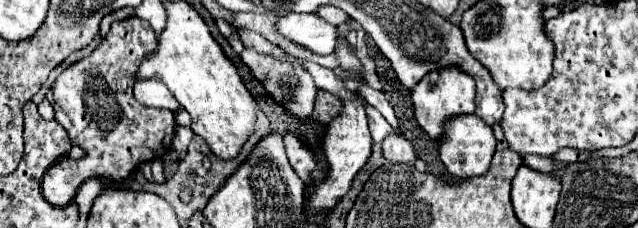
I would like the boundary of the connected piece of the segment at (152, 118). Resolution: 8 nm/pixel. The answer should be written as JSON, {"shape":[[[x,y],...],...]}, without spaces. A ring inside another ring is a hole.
{"shape":[[[140,17],[116,21],[90,57],[62,71],[52,83],[46,99],[52,103],[56,121],[68,131],[70,141],[84,149],[84,157],[78,161],[62,159],[48,169],[42,181],[48,203],[72,203],[80,185],[90,177],[120,185],[140,163],[154,161],[170,149],[176,131],[174,113],[168,109],[148,109],[132,95],[134,73],[144,55],[154,51],[154,47],[156,37],[148,21]]]}

